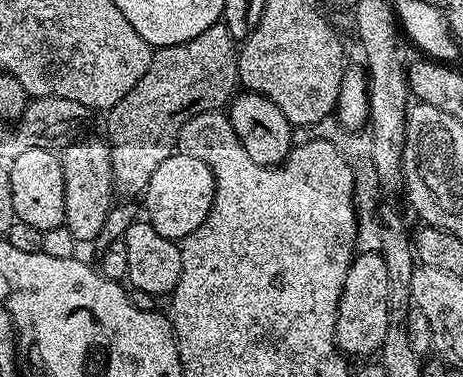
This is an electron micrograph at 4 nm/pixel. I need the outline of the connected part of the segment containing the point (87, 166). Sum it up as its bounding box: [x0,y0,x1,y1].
[60,139,116,242]

